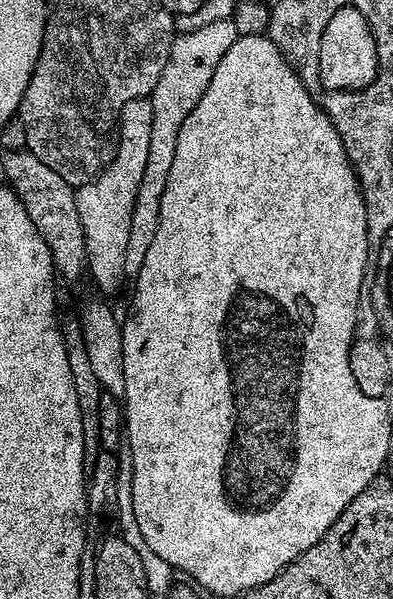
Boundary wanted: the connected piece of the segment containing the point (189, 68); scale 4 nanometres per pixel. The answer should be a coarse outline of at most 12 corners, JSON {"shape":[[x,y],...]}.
{"shape":[[233,18],[181,32],[148,97],[144,177],[124,262],[137,279],[184,117],[239,38]]}

